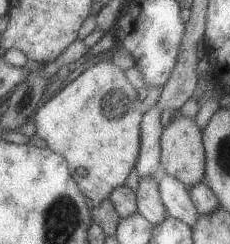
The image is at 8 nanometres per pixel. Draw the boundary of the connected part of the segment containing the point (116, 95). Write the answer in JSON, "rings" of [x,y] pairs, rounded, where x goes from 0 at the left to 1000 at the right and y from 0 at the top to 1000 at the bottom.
{"rings":[[[457,234],[443,254],[335,311],[257,385],[230,389],[139,484],[157,549],[187,566],[217,615],[248,619],[291,656],[317,738],[409,840],[439,840],[509,770],[543,758],[613,615],[613,500],[630,451],[600,410],[596,369],[557,340],[535,295],[483,258],[474,234]]]}

